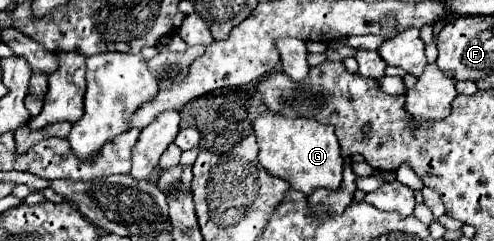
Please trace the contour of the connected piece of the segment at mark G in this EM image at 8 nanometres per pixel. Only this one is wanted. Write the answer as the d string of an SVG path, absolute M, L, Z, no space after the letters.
M263 112L255 120L255 136L261 148L259 164L267 168L271 176L283 178L291 188L309 194L317 188L341 188L343 180L343 156L339 140L333 134L333 126L323 126L309 118L285 118L271 112Z

